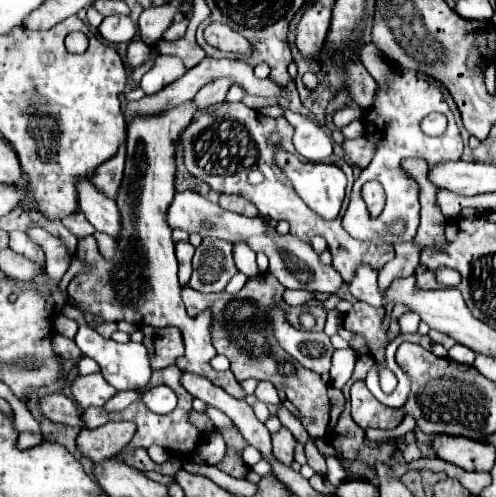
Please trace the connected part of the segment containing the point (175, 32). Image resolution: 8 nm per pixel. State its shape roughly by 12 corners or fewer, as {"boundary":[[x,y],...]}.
{"boundary":[[186,20],[174,22],[166,30],[166,40],[182,38],[188,26]]}

